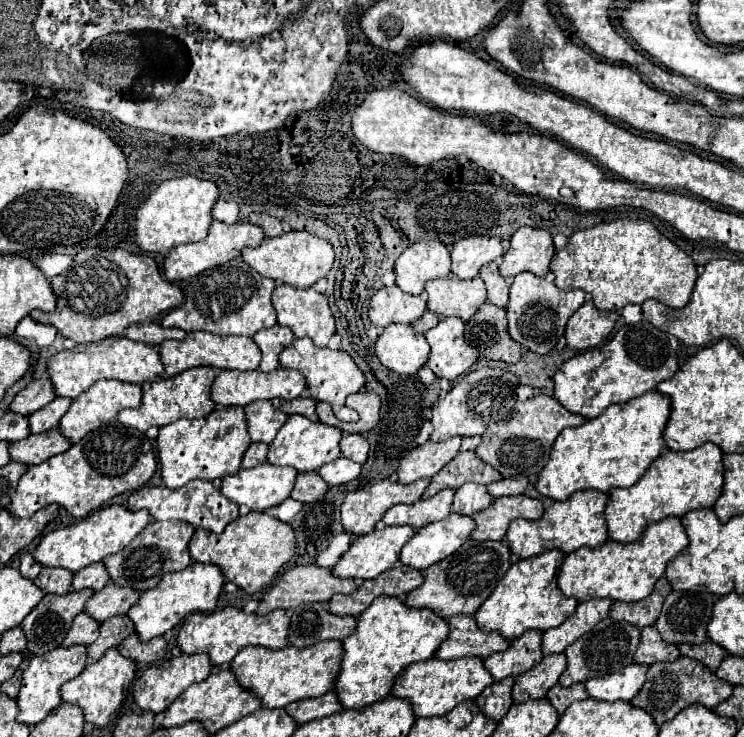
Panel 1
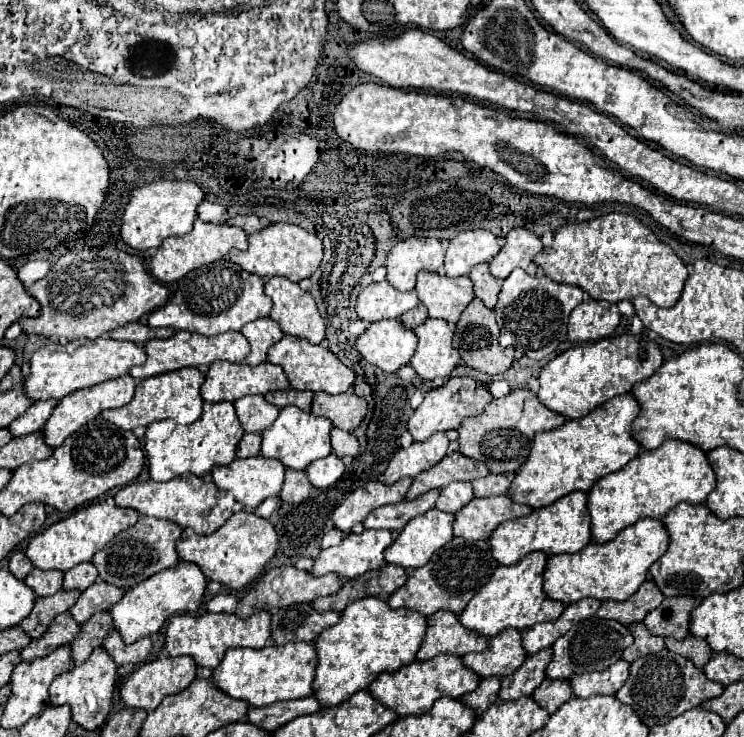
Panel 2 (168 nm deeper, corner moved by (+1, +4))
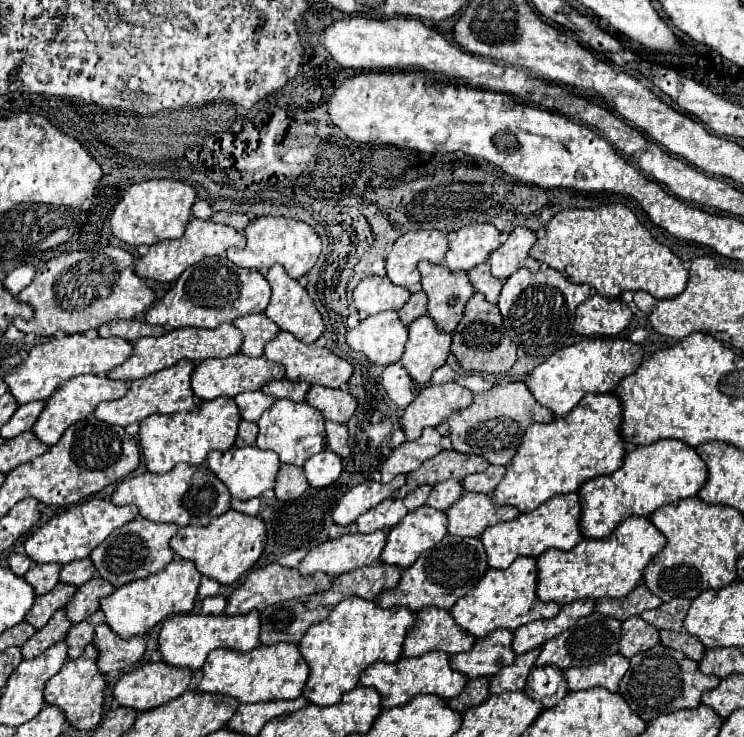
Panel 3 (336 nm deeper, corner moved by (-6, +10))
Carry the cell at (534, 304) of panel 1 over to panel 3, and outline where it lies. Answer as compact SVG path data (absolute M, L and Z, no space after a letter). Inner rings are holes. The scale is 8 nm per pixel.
M525 268L517 270L507 278L499 296L499 310L505 320L505 328L511 340L533 356L551 356L555 350L569 346L575 338L573 318L575 308L589 298L591 288L585 284L569 282L561 272L547 268L539 272L529 272Z

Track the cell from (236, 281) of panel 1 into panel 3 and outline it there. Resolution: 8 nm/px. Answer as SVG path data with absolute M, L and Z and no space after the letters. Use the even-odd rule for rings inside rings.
M217 254L213 258L205 258L203 262L187 268L171 284L171 288L167 290L167 294L147 310L145 322L147 324L161 324L161 326L165 326L165 324L195 324L197 328L215 328L217 324L233 322L239 316L263 312L265 306L267 306L267 302L269 302L269 282L265 282L265 278L263 278L263 274L259 270L237 268L223 254Z

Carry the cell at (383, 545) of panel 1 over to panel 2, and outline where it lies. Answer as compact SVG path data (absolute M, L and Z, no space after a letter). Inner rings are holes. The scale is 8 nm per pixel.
M364 530L362 534L348 534L338 546L326 548L320 552L314 568L310 570L314 576L322 576L322 574L340 574L342 578L356 578L362 576L368 570L374 568L382 568L382 564L386 564L384 560L384 550L394 542L394 534L390 530Z

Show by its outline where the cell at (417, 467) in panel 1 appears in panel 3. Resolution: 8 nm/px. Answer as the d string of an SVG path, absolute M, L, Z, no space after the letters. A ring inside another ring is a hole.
M423 428L421 436L413 442L403 442L391 452L381 466L381 482L391 482L397 474L409 474L421 466L423 460L441 452L441 434L435 428Z

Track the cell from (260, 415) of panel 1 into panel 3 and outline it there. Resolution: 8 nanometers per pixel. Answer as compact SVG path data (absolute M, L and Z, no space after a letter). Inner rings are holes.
M261 390L255 392L241 392L235 398L235 404L239 408L239 414L243 420L247 422L257 422L257 418L261 416L263 410L267 410L275 400L269 398L267 394L263 394Z

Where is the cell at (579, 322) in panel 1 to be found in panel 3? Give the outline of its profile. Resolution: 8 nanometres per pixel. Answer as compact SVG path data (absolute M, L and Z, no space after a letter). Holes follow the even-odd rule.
M599 294L587 298L583 304L577 306L575 312L575 332L579 336L617 336L625 330L633 318L629 306L621 300L609 300Z

